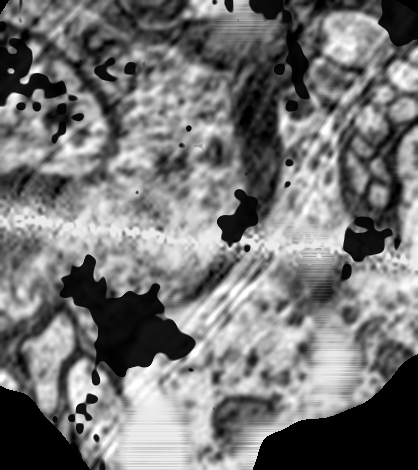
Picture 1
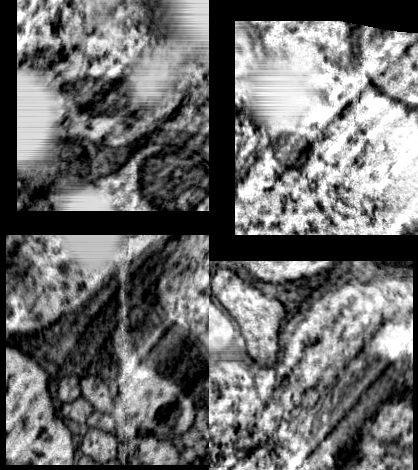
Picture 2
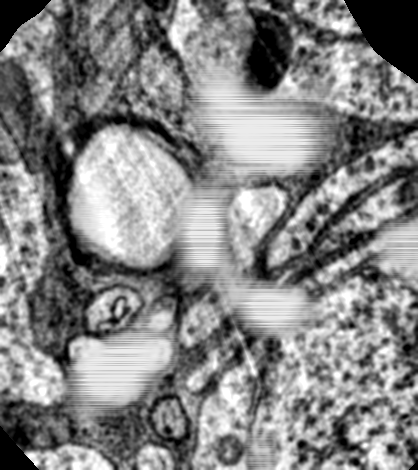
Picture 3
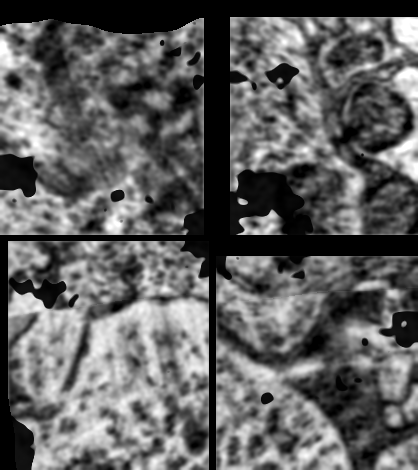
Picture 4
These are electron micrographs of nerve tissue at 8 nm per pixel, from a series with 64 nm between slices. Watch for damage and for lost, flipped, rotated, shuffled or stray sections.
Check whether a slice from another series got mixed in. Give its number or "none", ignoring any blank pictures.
3

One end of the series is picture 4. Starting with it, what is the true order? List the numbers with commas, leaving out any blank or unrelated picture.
4, 2, 1

